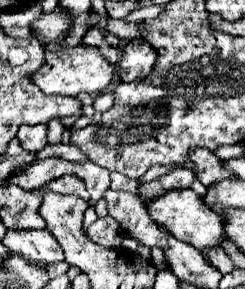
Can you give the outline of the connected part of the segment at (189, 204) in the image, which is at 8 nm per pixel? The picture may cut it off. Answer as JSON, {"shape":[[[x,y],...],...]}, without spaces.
{"shape":[[[185,188],[181,192],[169,192],[169,196],[161,196],[161,200],[153,200],[153,204],[147,204],[147,210],[153,216],[153,220],[165,226],[177,240],[195,246],[203,254],[207,254],[209,248],[221,246],[225,240],[229,240],[225,234],[223,218],[211,208],[205,208],[203,198],[197,196],[191,188]]]}

